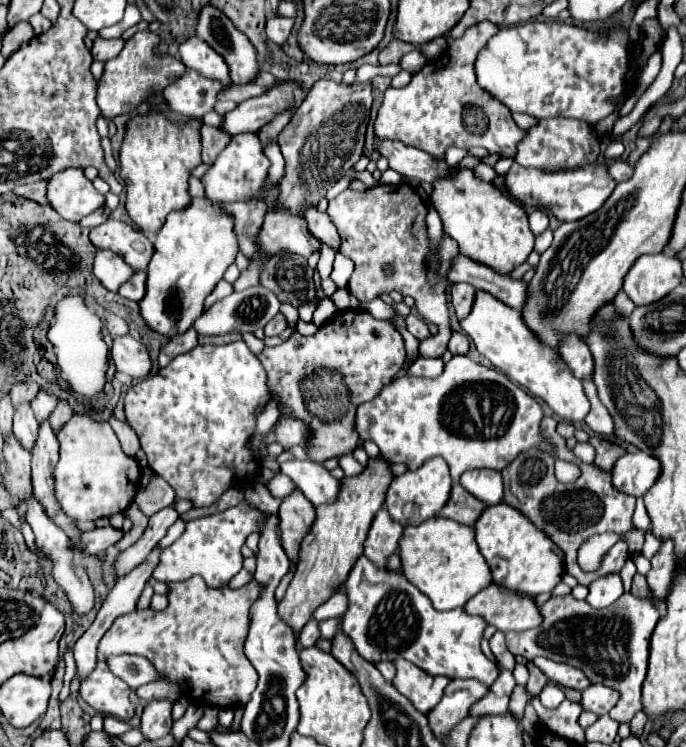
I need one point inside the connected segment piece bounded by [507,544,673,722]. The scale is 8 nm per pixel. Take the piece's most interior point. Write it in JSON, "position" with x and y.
{"position":[610,645]}

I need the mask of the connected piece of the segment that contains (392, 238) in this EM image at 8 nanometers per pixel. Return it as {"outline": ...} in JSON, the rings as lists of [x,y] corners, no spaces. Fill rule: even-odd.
{"outline":[[[377,184],[373,188],[367,188],[367,190],[353,190],[353,188],[347,188],[343,190],[337,198],[333,198],[329,202],[329,210],[327,210],[331,222],[337,226],[339,230],[339,236],[341,236],[341,254],[345,254],[347,258],[351,258],[355,262],[355,272],[349,280],[349,292],[353,296],[357,296],[357,300],[373,300],[377,298],[379,294],[389,294],[393,290],[397,292],[403,292],[403,296],[411,296],[415,298],[415,306],[417,306],[417,312],[423,316],[423,320],[427,322],[433,322],[439,326],[439,334],[435,338],[427,338],[431,340],[431,344],[421,344],[419,346],[419,354],[421,356],[435,356],[439,358],[443,354],[443,348],[447,344],[447,340],[451,338],[451,320],[449,320],[449,308],[447,308],[447,286],[449,286],[449,280],[447,280],[447,270],[451,268],[451,262],[459,256],[459,246],[457,242],[443,234],[441,236],[441,244],[437,246],[437,250],[433,250],[431,246],[431,240],[429,240],[429,232],[427,232],[427,226],[425,226],[425,216],[427,216],[427,208],[421,200],[421,196],[409,186],[409,184],[399,184],[399,186],[387,186],[387,184]],[[437,254],[439,256],[439,266],[435,268],[435,274],[437,274],[437,282],[431,284],[429,282],[429,260],[431,256]],[[391,264],[391,272],[385,272],[385,266]]]}

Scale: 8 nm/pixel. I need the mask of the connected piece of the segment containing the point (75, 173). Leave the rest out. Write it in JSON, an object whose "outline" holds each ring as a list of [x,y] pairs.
{"outline":[[[81,168],[57,172],[47,182],[47,200],[51,208],[69,222],[79,222],[83,216],[105,206],[105,196],[93,188]]]}

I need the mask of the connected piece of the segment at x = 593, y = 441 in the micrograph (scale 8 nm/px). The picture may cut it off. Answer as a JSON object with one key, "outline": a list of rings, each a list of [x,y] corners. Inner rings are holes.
{"outline":[[[591,434],[589,444],[595,448],[595,466],[603,472],[609,472],[613,468],[615,460],[625,454],[623,448],[619,448],[617,444],[613,444],[601,436],[595,436],[595,434]]]}

